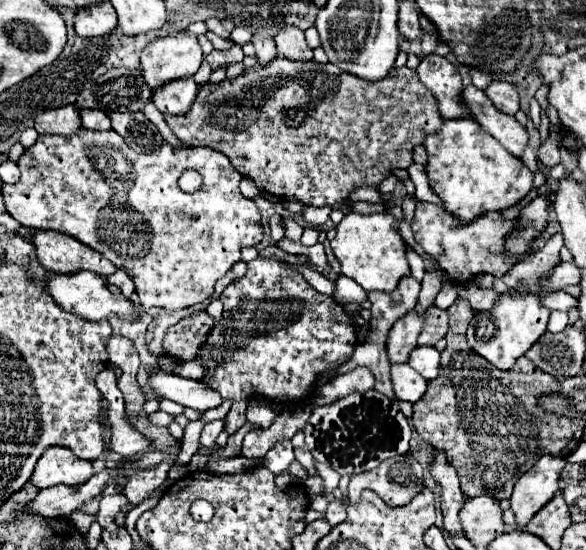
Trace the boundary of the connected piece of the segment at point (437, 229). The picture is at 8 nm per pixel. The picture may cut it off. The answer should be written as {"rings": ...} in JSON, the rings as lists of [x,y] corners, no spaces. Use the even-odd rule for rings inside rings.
{"rings":[[[417,203],[413,233],[415,241],[425,249],[425,253],[433,255],[435,261],[445,269],[453,283],[465,283],[473,275],[491,273],[495,277],[503,277],[511,267],[503,261],[503,233],[515,225],[513,221],[505,221],[501,213],[485,213],[475,221],[463,223],[455,215],[443,211],[433,203]]]}

